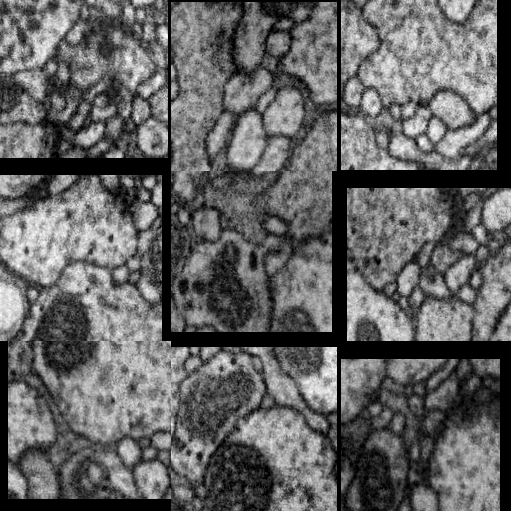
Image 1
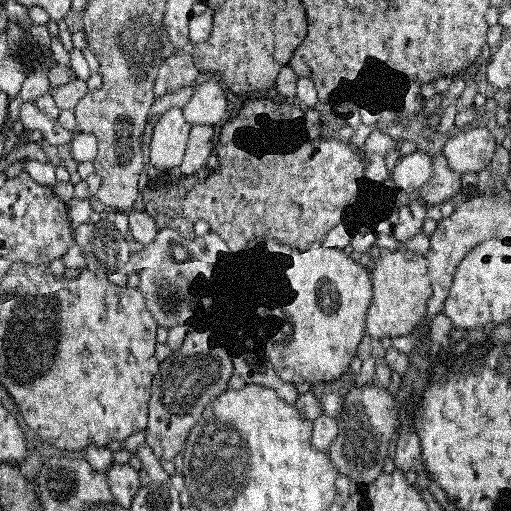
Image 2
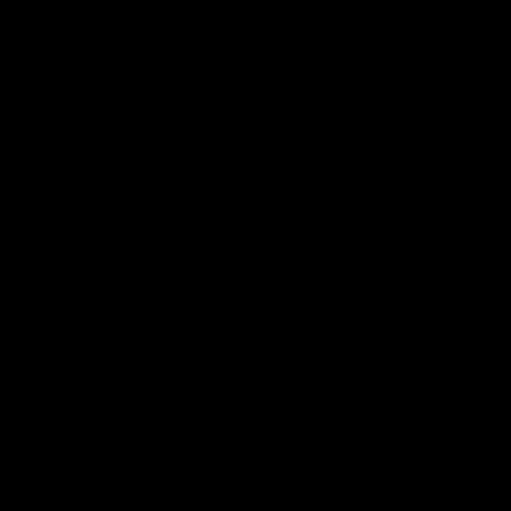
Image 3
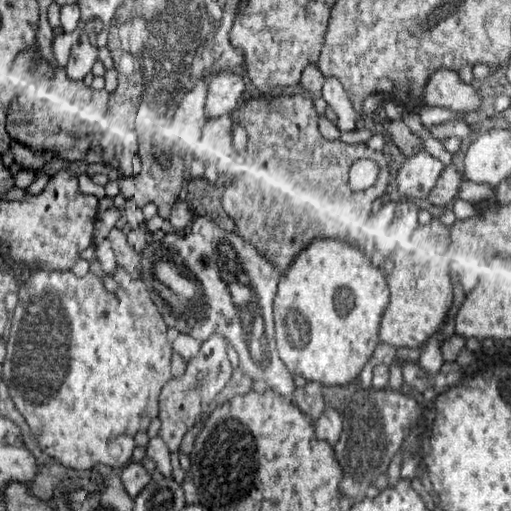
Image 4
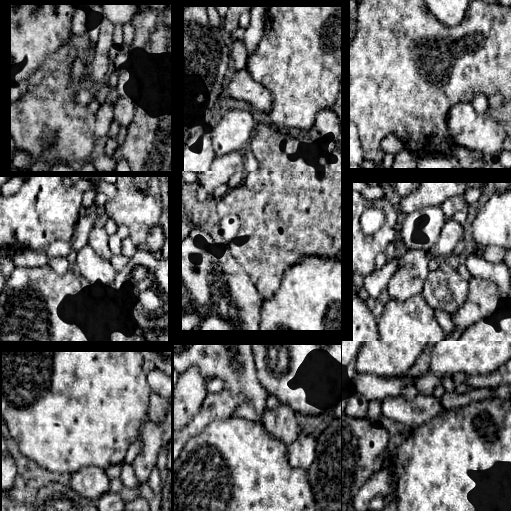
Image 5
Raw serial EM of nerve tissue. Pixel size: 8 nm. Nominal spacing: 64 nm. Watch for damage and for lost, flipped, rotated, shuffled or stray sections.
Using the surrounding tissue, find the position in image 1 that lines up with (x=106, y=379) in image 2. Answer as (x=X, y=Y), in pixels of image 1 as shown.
(x=145, y=377)

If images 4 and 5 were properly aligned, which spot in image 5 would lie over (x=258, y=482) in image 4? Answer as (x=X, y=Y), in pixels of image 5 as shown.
(x=229, y=508)

